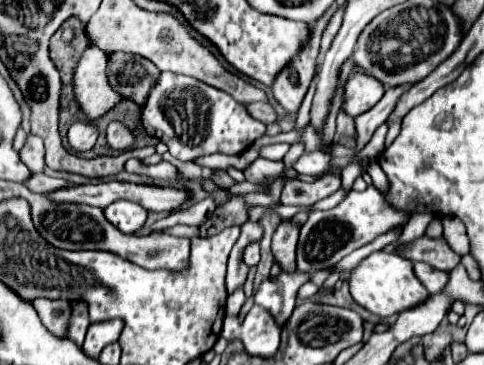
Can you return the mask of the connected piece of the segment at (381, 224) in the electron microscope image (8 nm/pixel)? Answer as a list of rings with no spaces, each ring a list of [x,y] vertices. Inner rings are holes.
[[[371,185],[365,191],[351,191],[345,201],[329,211],[315,211],[309,215],[309,221],[301,227],[299,243],[297,243],[297,269],[303,273],[315,269],[327,269],[339,263],[345,255],[359,249],[365,243],[371,243],[377,235],[387,233],[397,225],[405,225],[407,215],[391,209],[383,195]]]

